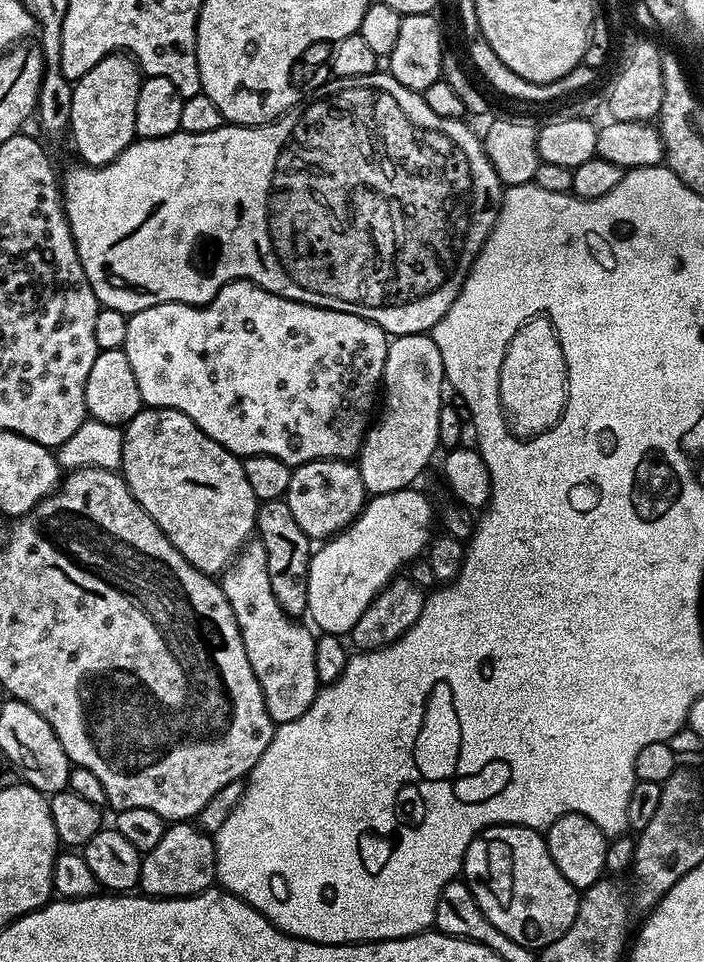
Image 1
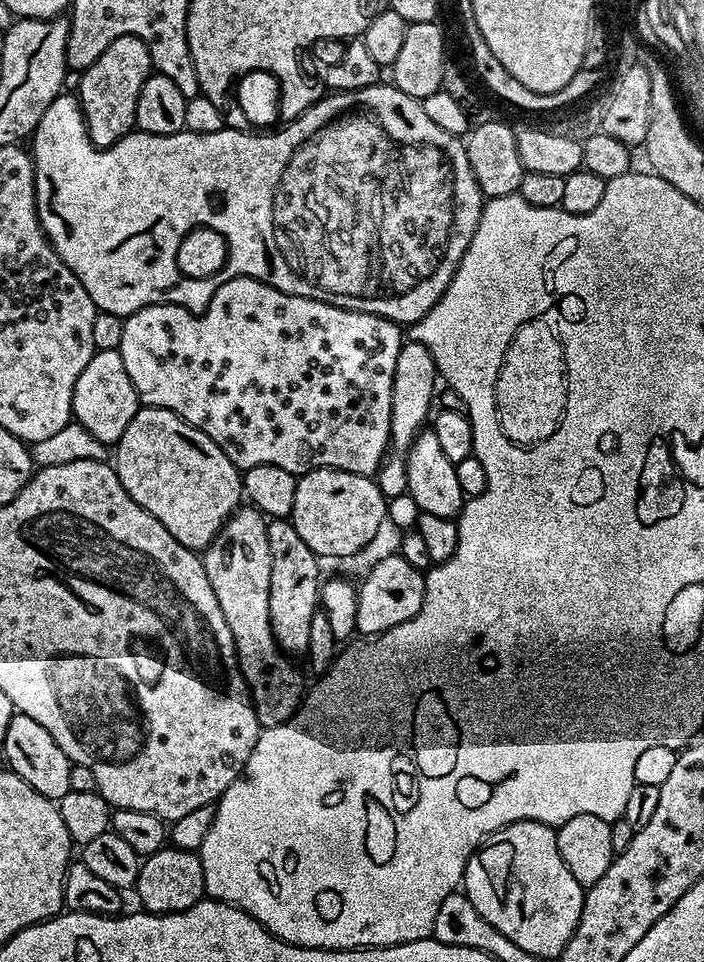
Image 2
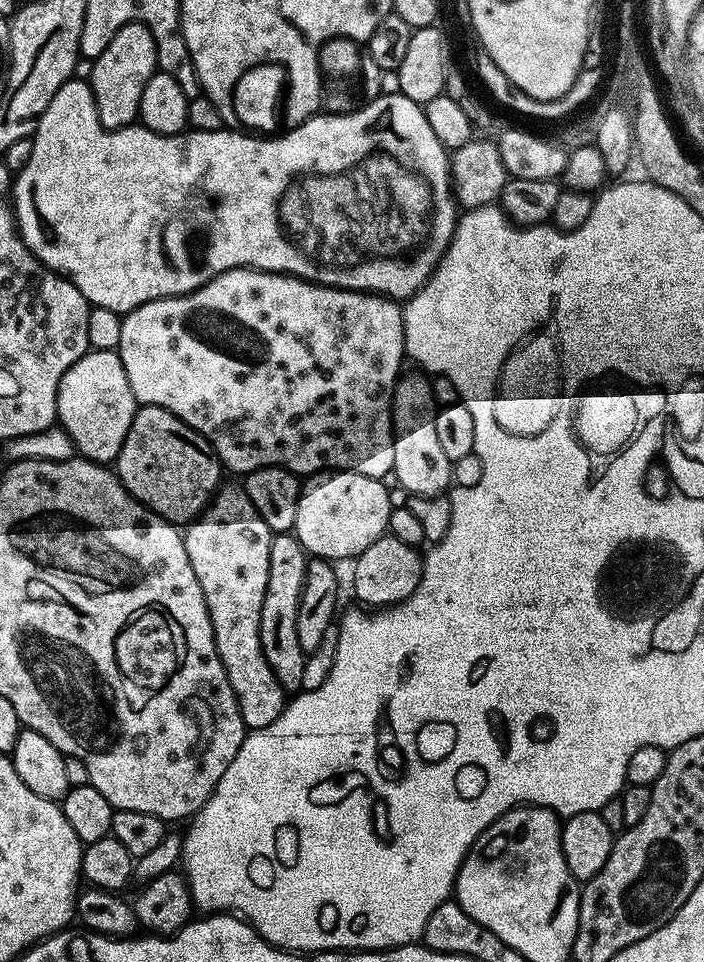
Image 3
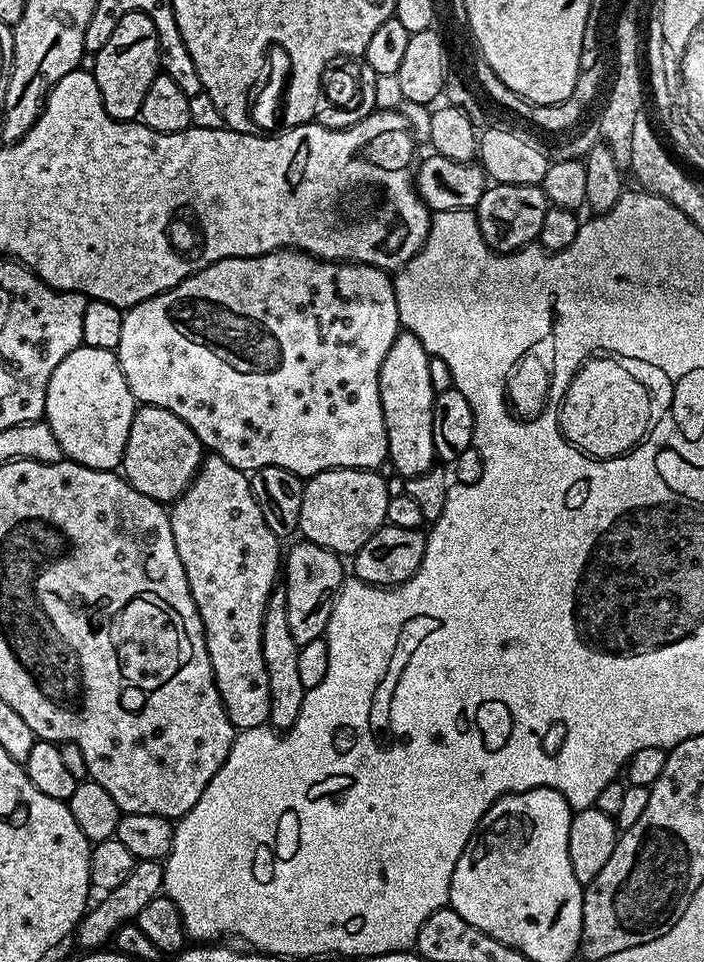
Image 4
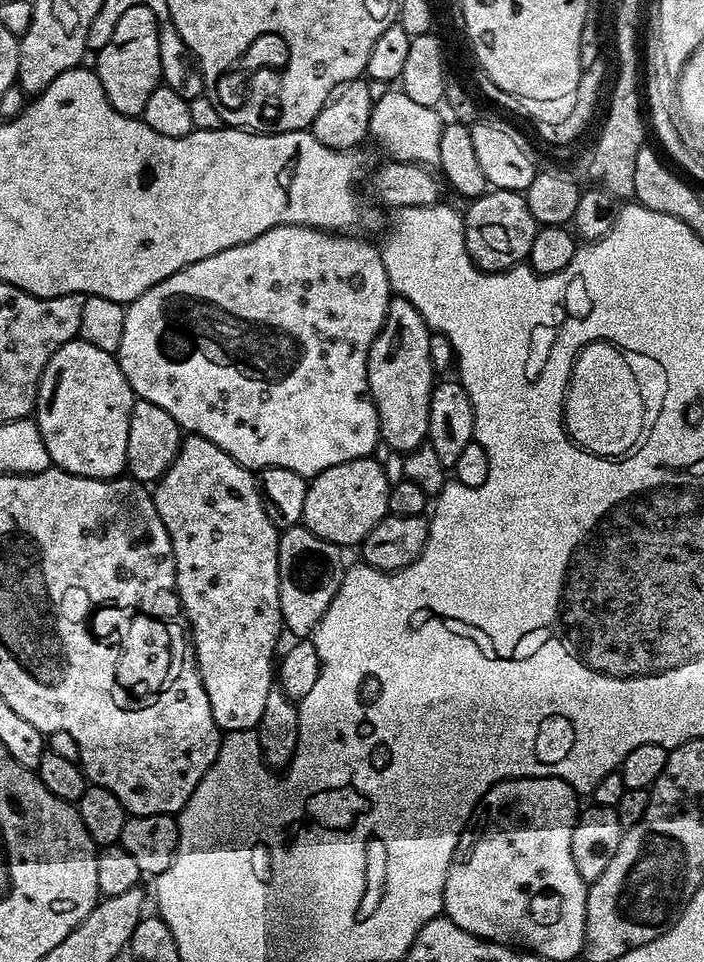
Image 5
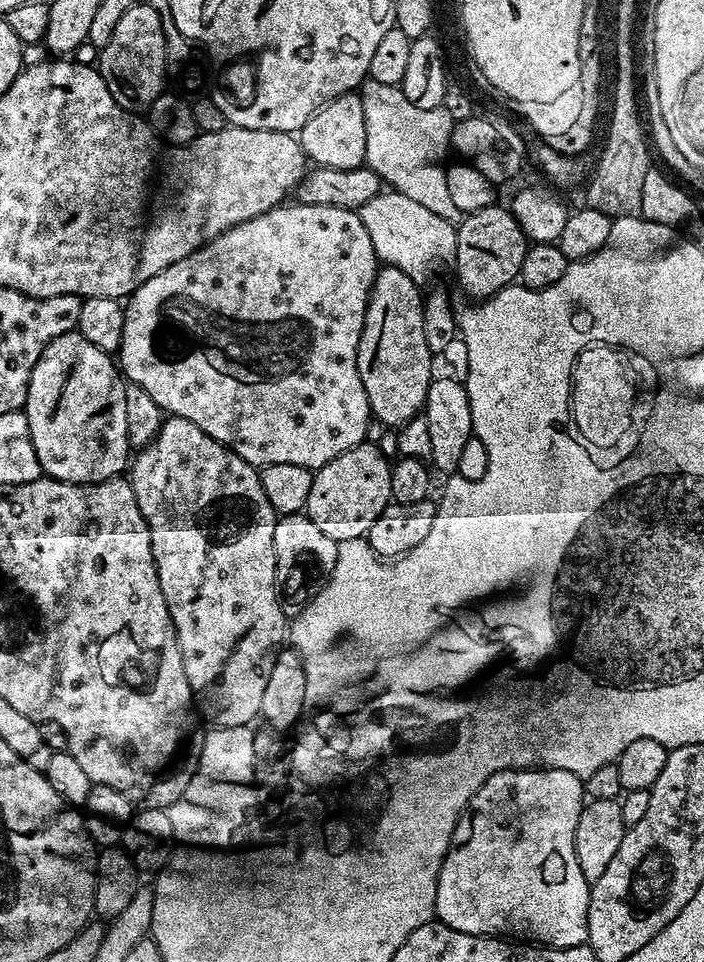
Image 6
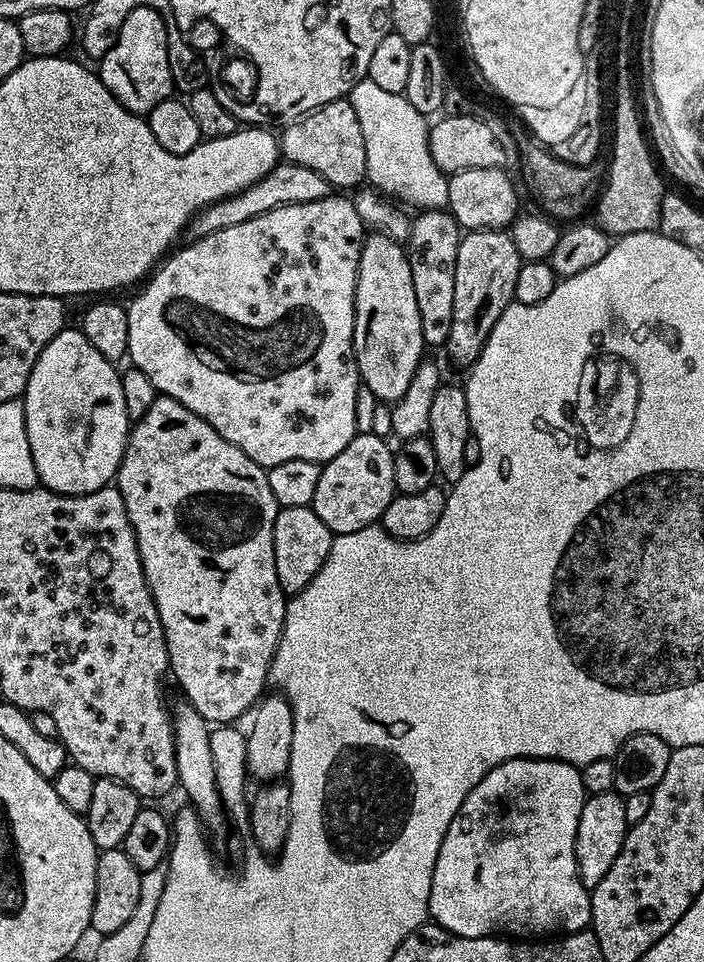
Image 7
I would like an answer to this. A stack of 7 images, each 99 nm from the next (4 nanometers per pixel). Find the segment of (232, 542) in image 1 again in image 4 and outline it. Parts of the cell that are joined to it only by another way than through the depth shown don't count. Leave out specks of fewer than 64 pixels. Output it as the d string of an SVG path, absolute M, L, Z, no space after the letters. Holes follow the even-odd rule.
M153 404L137 407L130 422L126 450L122 461L122 475L134 490L161 502L175 502L192 484L196 471L204 461L206 449L199 438L174 414Z

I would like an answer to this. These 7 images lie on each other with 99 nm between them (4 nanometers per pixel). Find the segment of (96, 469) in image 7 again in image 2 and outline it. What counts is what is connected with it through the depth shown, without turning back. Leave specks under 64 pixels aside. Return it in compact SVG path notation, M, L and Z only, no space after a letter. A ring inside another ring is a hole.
M97 350L90 362L86 362L86 370L78 374L78 382L74 386L72 414L75 423L90 430L98 442L112 446L122 438L122 430L130 426L130 418L134 418L141 407L140 397L134 390L134 382L130 382L130 374L126 374L126 362L122 362L120 351Z

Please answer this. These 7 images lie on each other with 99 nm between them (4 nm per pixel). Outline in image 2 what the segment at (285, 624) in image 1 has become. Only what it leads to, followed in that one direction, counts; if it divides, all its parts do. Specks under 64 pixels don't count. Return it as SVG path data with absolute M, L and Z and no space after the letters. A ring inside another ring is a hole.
M241 506L228 517L220 533L202 552L206 578L210 578L210 586L214 586L214 598L218 598L218 606L222 606L226 626L230 626L230 634L234 634L238 666L252 695L254 714L261 729L287 724L306 695L303 674L292 665L295 663L280 649L270 630L268 523L255 508Z

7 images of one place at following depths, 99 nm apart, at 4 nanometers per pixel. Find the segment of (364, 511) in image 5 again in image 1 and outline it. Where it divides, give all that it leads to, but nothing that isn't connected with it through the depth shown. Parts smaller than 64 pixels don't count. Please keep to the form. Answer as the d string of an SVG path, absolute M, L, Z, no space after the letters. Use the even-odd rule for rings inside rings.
M315 460L292 468L286 501L312 542L323 542L354 523L366 503L360 469L347 460Z

